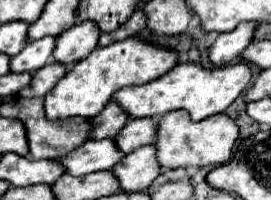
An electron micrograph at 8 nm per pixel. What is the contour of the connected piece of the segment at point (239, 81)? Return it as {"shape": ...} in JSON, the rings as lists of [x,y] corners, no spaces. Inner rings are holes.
{"shape":[[[177,63],[169,73],[145,83],[123,87],[113,95],[131,117],[161,117],[173,109],[187,109],[193,121],[201,121],[209,115],[223,113],[251,81],[251,69],[247,63],[233,63],[225,67],[205,69],[197,63]]]}

